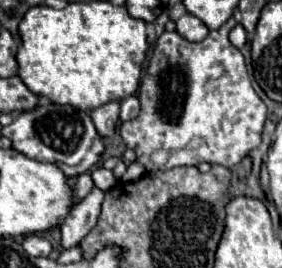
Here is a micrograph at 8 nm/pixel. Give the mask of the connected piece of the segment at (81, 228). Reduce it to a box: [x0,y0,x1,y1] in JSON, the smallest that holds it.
[61,186,105,250]

